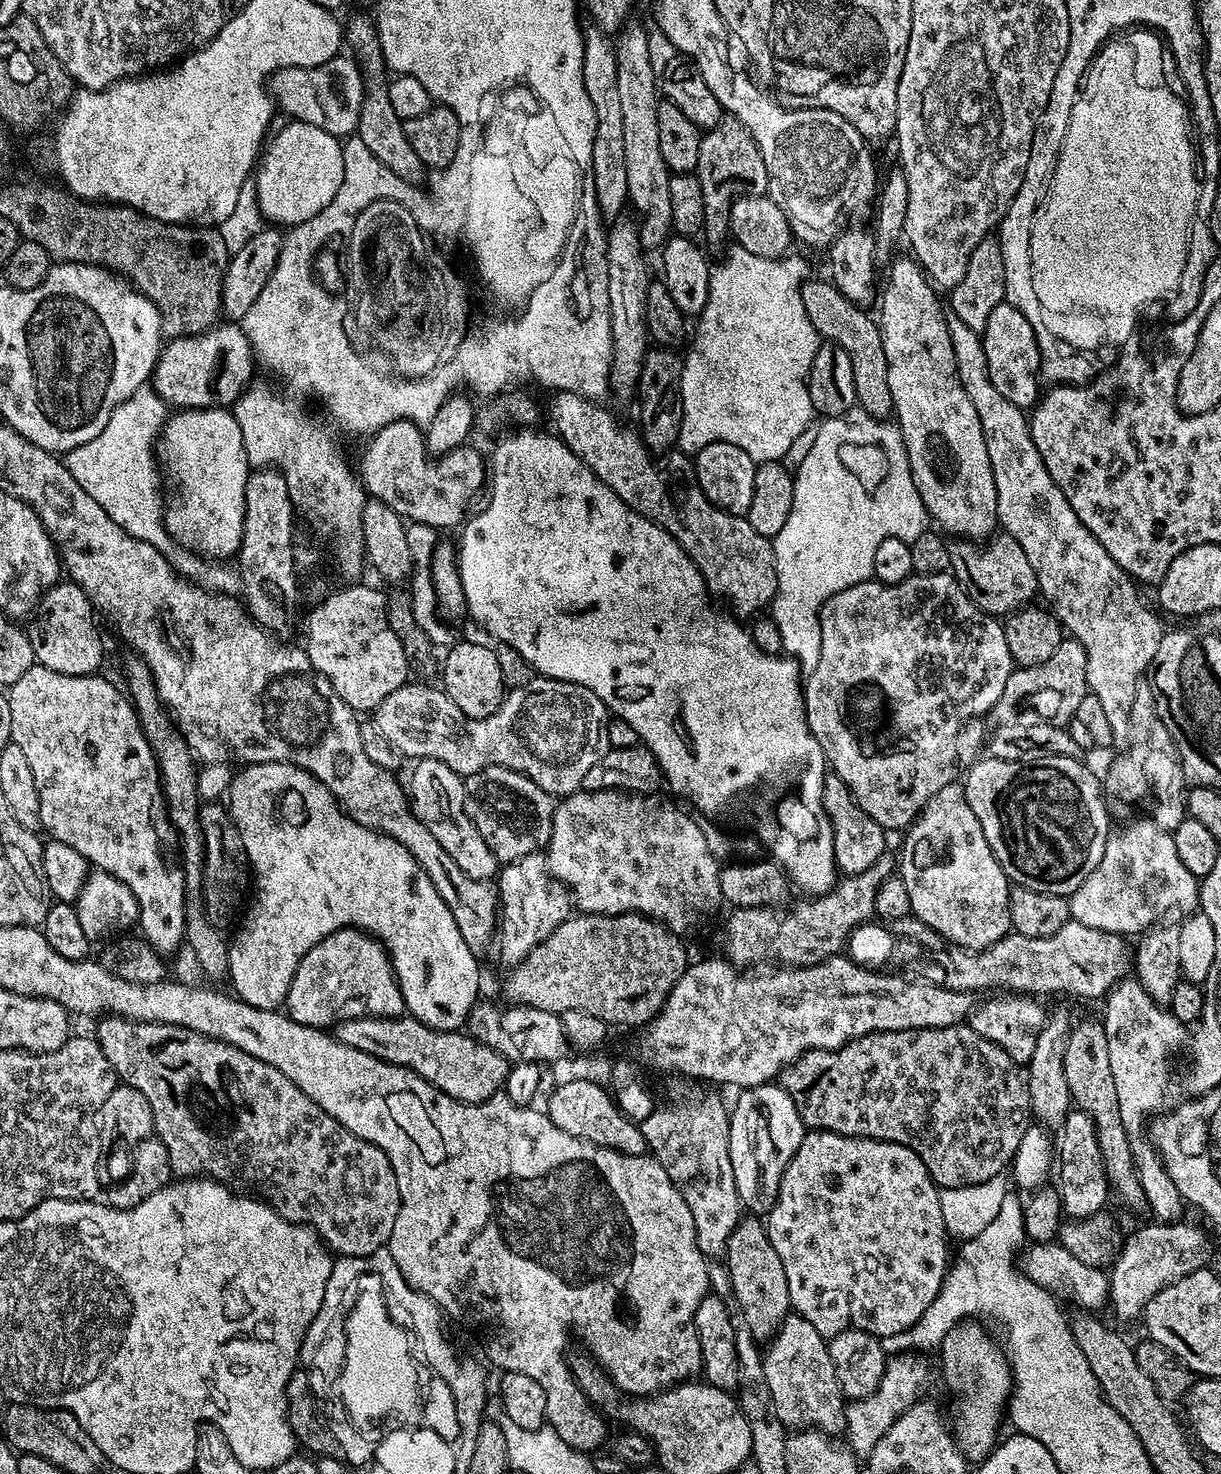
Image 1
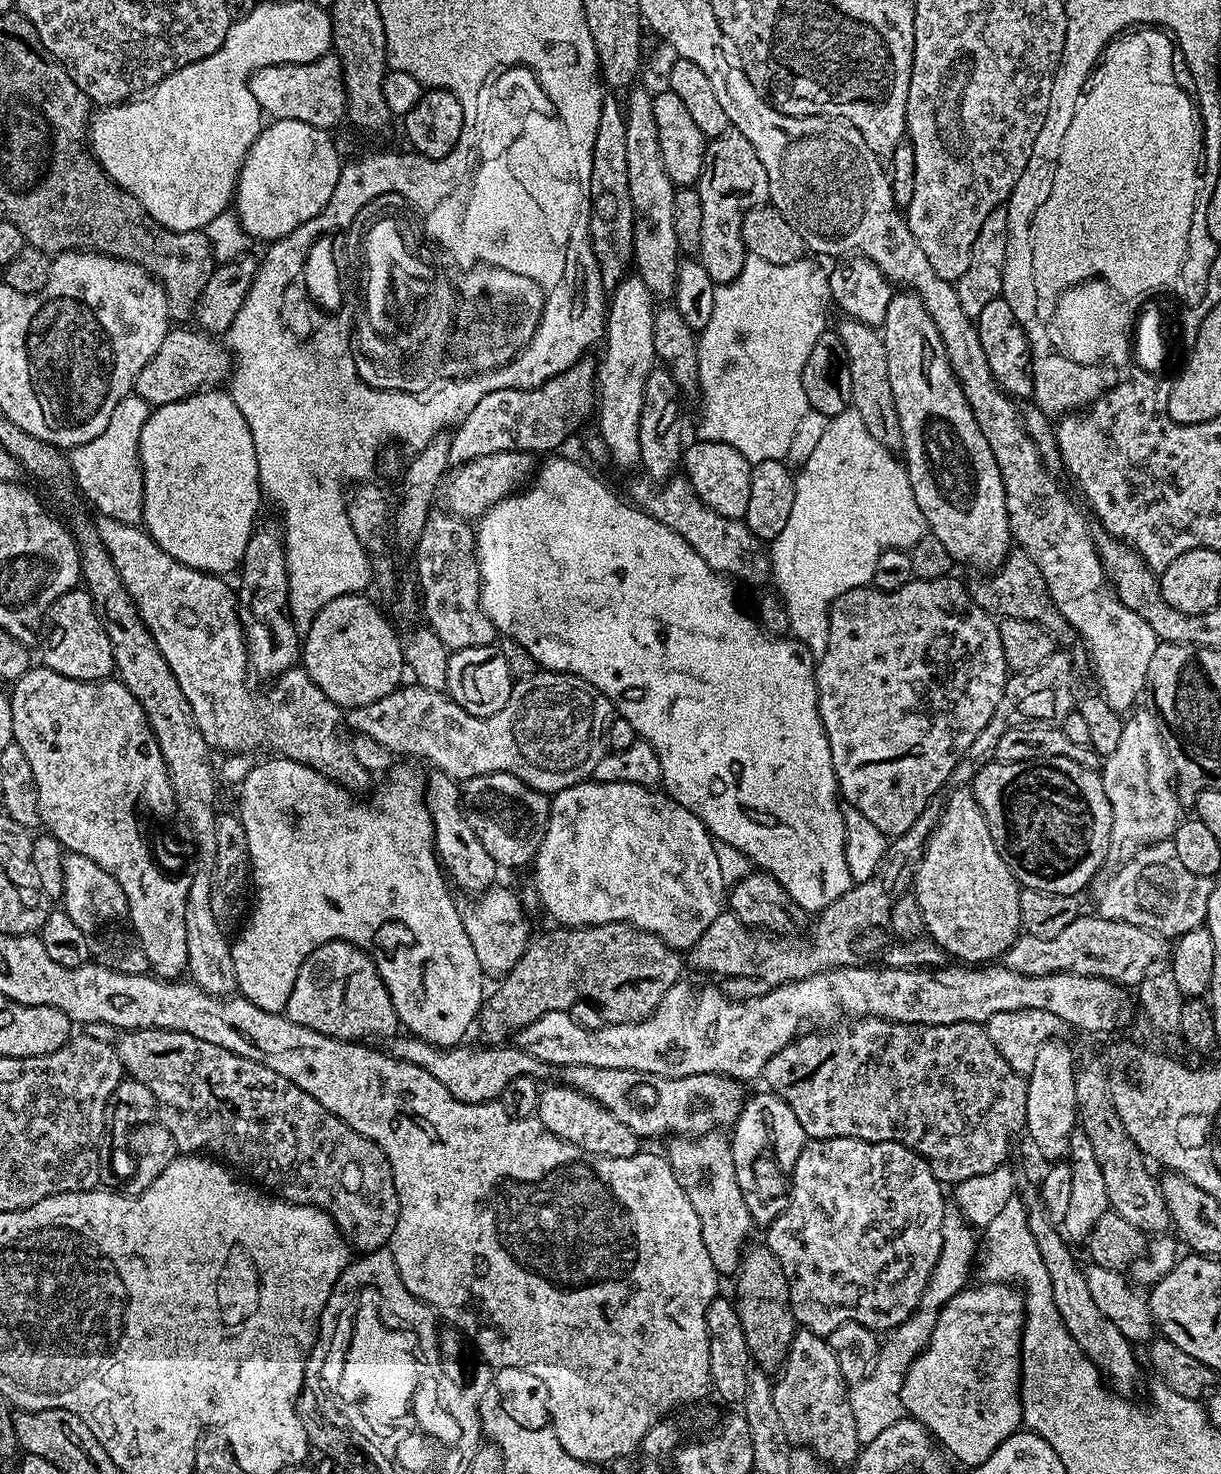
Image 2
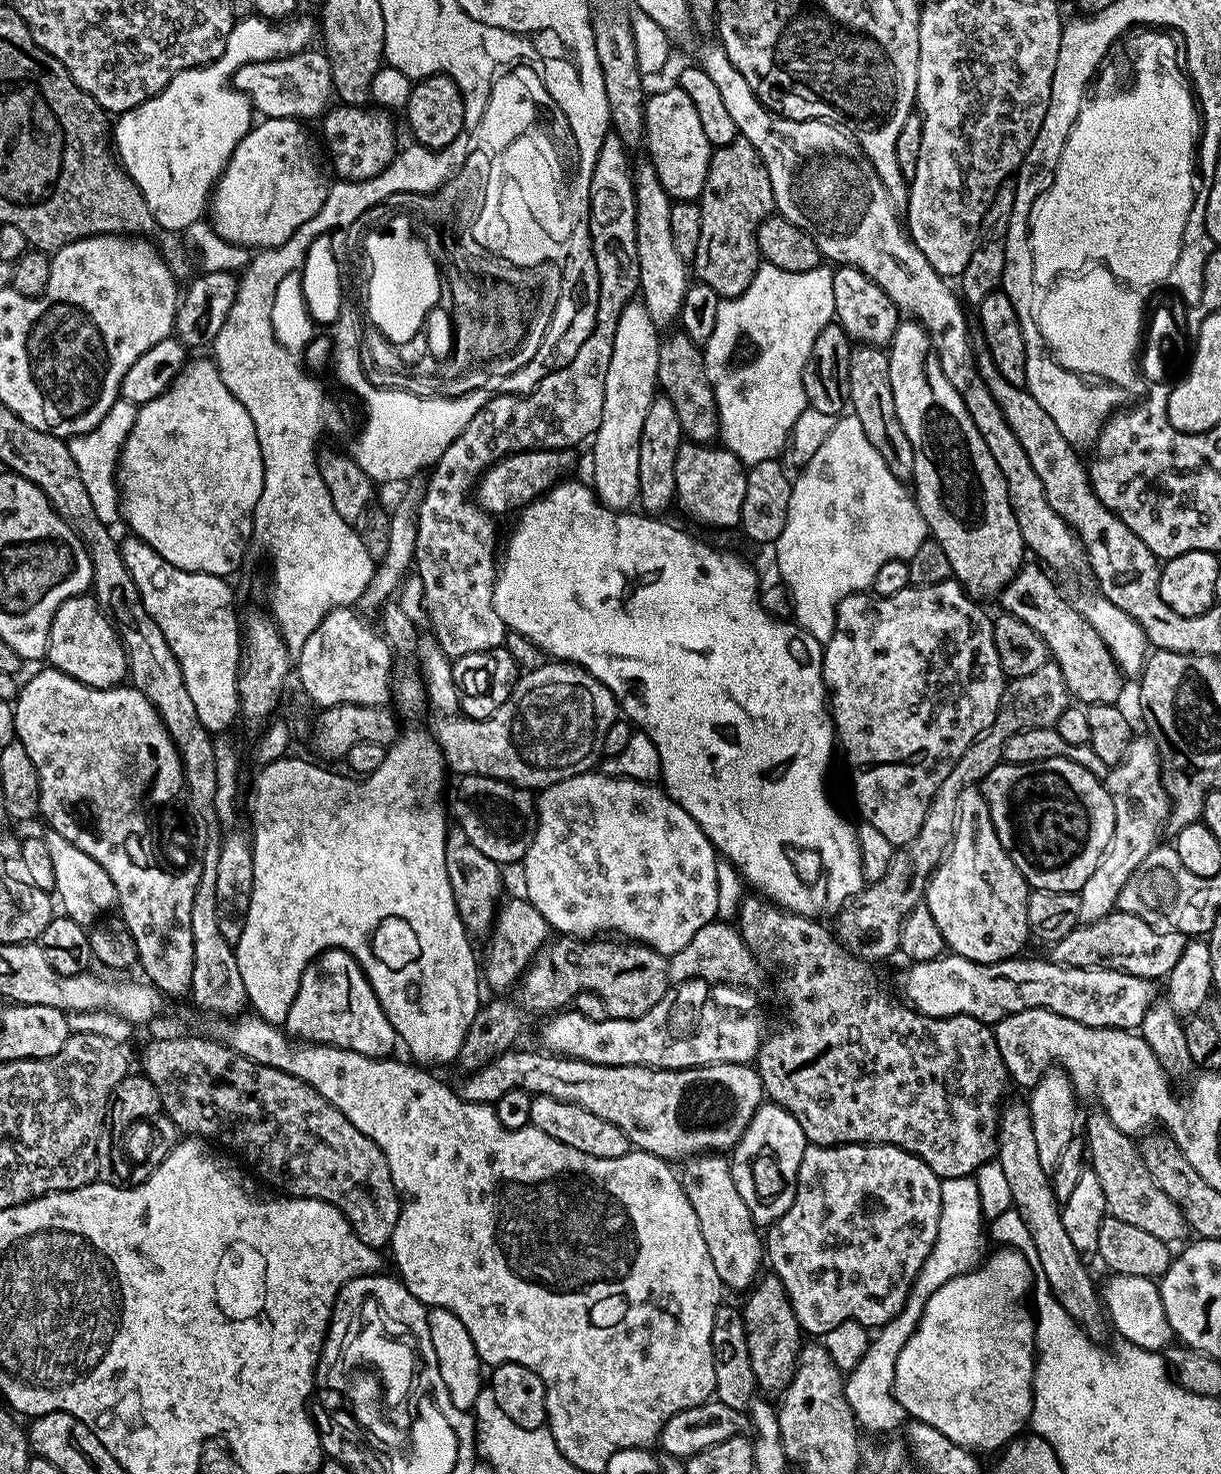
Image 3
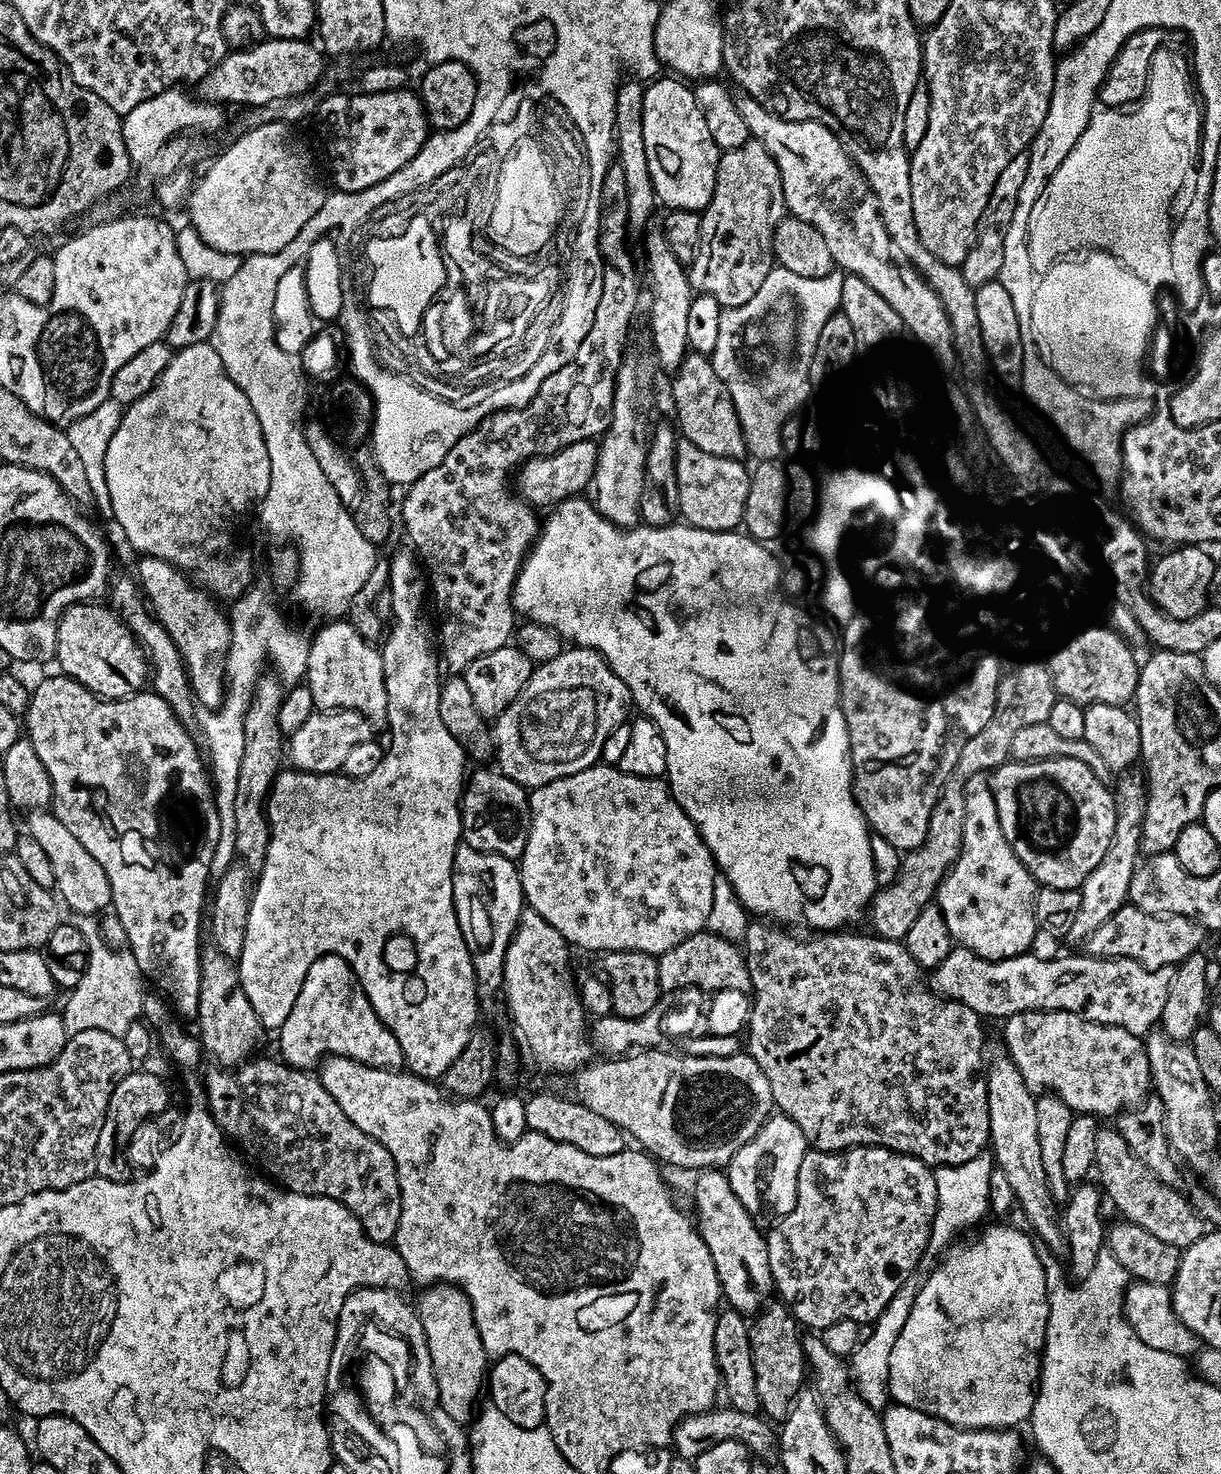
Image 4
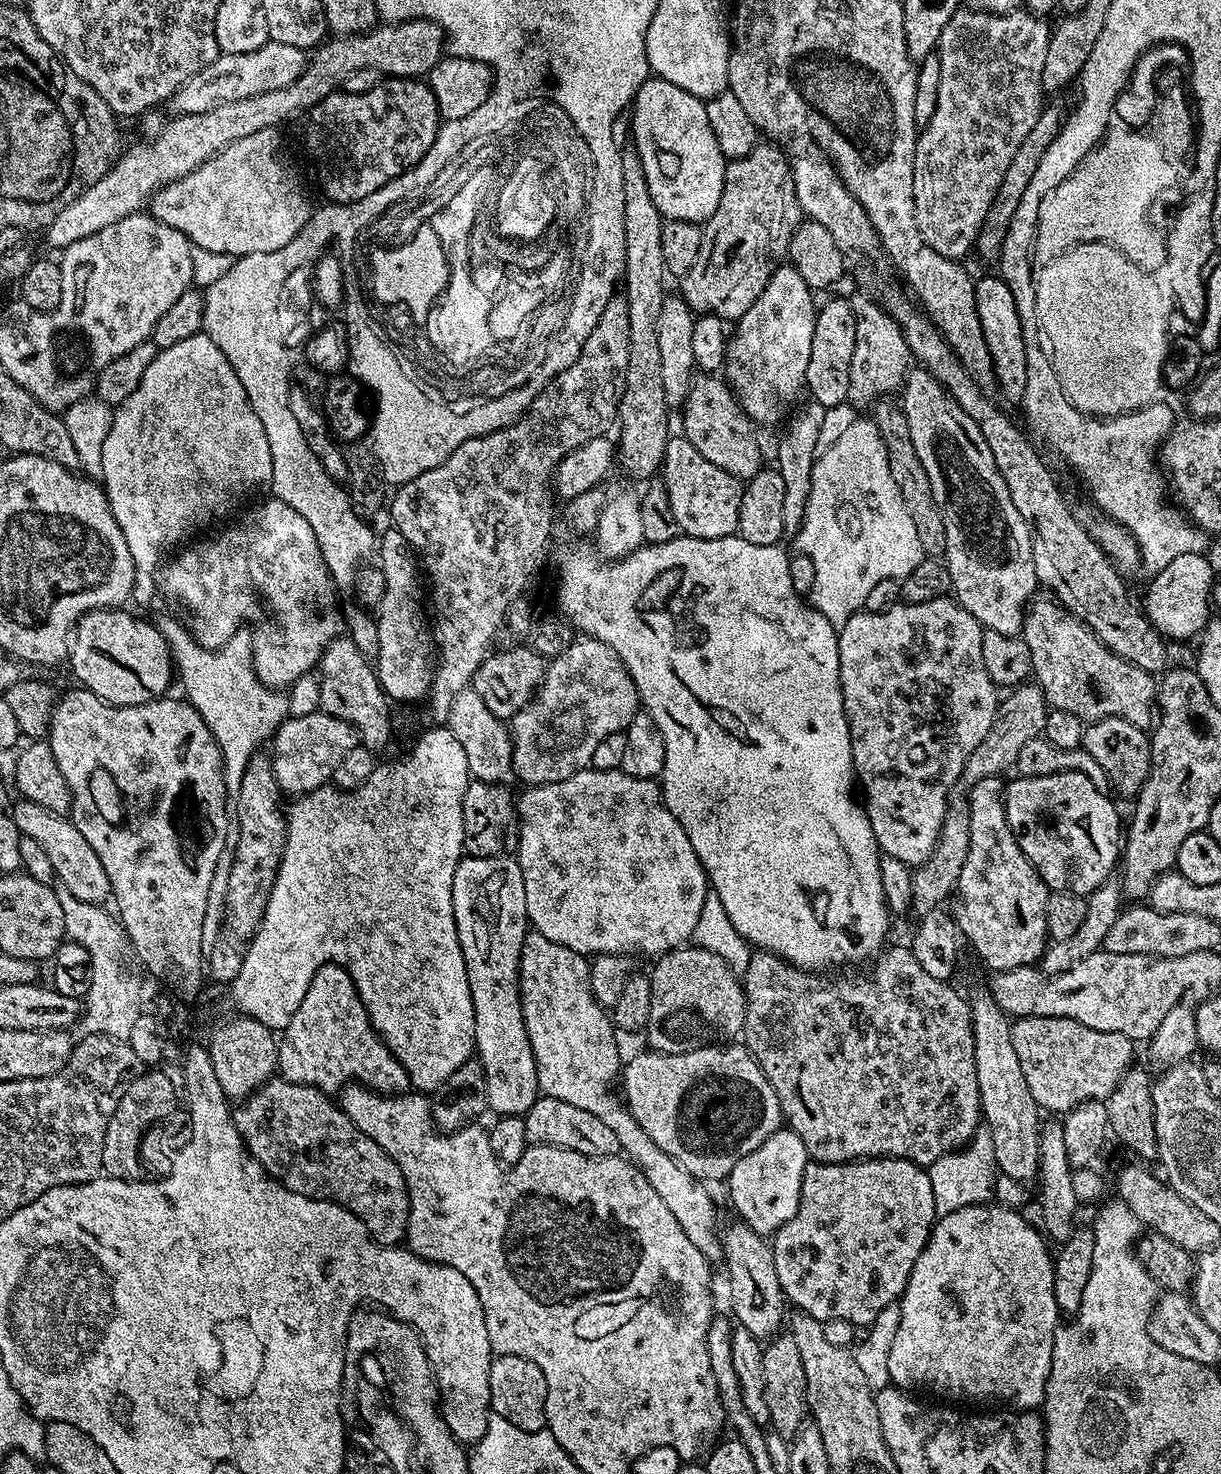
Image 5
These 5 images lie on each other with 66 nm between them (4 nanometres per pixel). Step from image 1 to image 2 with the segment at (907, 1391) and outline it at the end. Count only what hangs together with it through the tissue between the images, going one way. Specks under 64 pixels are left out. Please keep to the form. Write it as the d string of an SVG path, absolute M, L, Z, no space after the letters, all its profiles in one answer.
M952 1210L945 1215L942 1222L942 1250L930 1278L924 1287L920 1304L898 1327L887 1333L888 1341L879 1345L876 1360L863 1380L851 1385L848 1401L850 1411L854 1413L854 1426L858 1430L861 1445L866 1445L877 1438L888 1426L901 1420L905 1415L904 1403L900 1401L902 1382L908 1373L908 1367L916 1360L916 1355L927 1347L928 1339L940 1310L945 1301L957 1295L969 1283L968 1271L973 1271L974 1261L978 1256L978 1236L959 1211Z

